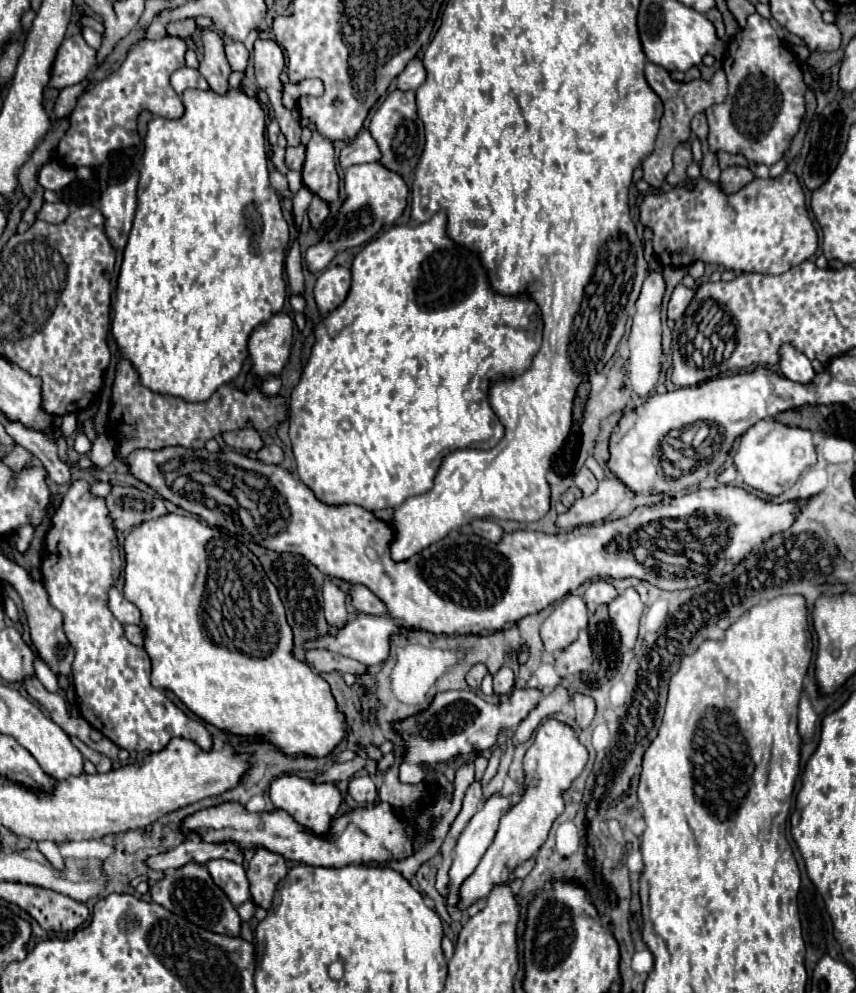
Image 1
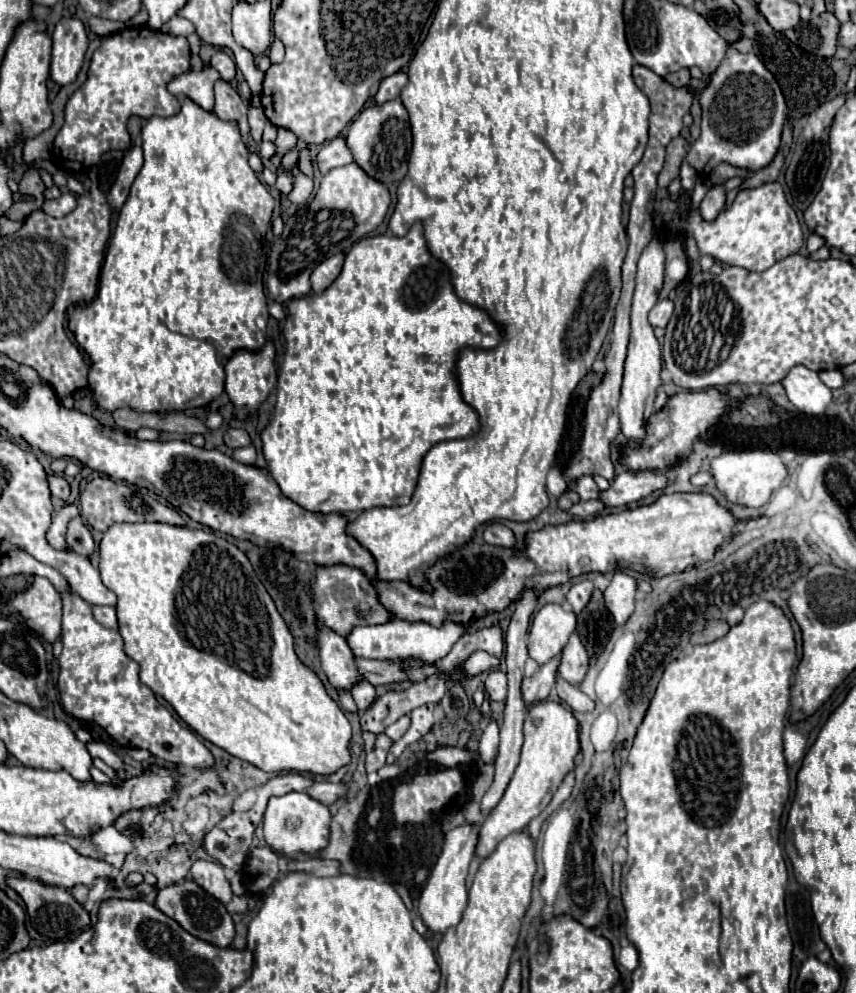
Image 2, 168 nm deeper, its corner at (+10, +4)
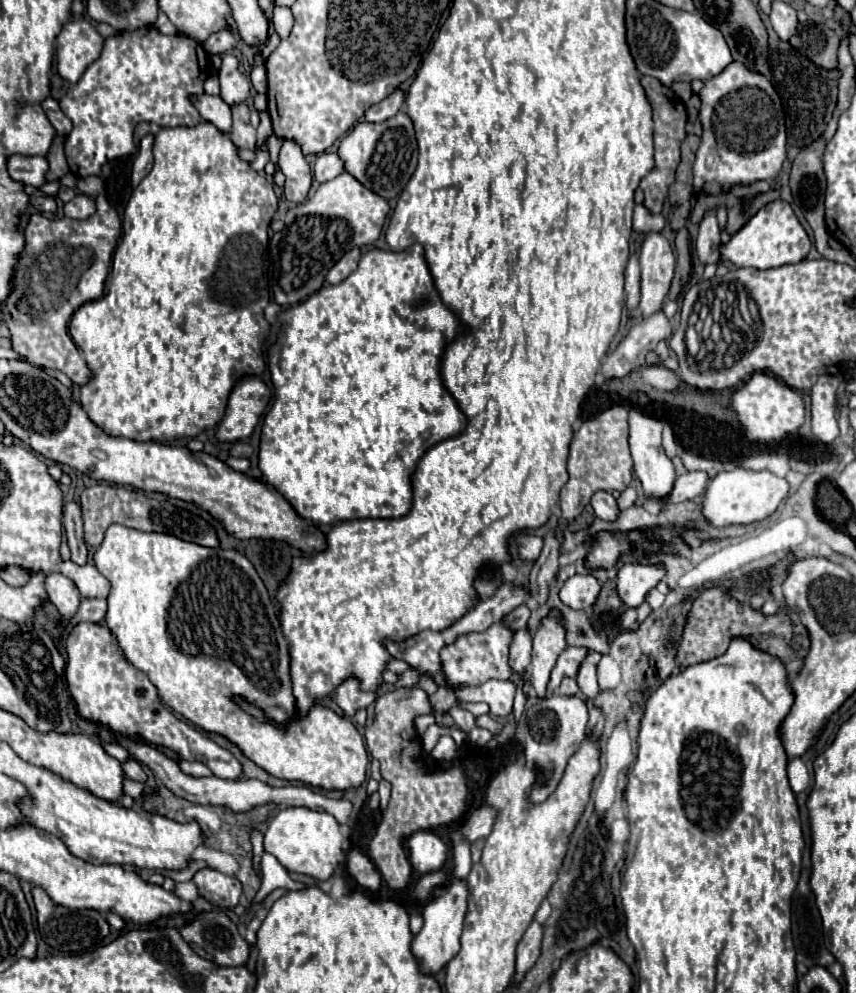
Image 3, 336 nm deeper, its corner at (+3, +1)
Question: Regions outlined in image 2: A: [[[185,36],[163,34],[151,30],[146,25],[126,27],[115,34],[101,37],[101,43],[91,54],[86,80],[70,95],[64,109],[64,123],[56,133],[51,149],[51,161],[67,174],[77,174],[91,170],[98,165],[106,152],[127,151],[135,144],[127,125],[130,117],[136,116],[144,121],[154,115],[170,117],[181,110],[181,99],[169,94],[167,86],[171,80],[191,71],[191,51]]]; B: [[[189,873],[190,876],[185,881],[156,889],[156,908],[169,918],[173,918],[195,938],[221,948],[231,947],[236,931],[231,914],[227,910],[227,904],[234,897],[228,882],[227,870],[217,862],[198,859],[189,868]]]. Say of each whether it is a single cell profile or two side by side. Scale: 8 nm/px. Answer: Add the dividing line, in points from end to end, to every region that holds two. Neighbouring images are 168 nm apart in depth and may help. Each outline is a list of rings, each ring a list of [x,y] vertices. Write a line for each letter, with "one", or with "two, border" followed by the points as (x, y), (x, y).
A: one
B: two, border (189, 878), (193, 879), (208, 893), (226, 905)

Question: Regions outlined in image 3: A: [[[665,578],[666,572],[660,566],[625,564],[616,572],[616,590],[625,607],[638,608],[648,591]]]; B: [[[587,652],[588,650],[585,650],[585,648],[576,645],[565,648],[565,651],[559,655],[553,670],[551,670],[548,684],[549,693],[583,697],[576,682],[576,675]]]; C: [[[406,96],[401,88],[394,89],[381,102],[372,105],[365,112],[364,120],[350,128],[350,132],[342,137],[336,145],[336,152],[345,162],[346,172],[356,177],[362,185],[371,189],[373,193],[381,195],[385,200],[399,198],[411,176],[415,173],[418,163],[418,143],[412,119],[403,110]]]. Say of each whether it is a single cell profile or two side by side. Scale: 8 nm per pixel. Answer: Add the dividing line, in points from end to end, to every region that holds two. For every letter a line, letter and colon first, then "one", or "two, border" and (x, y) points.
A: one
B: two, border (575, 678), (566, 676), (555, 689), (555, 692)
C: two, border (402, 109), (378, 122), (364, 120)

